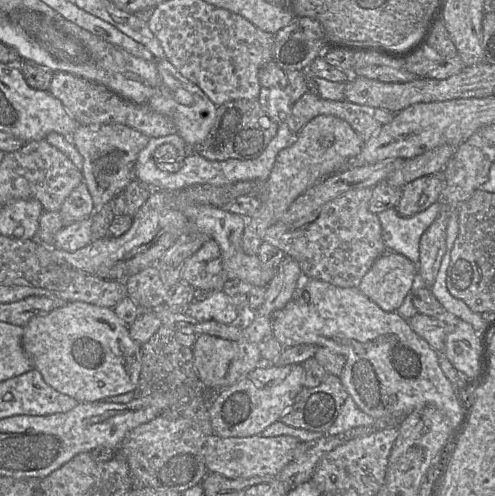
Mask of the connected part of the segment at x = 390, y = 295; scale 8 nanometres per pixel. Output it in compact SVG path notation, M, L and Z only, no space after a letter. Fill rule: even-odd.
M385 251L363 276L358 288L382 310L393 312L418 279L417 264L402 254Z

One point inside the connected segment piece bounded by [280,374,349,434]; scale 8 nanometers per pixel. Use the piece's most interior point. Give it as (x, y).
(315, 409)

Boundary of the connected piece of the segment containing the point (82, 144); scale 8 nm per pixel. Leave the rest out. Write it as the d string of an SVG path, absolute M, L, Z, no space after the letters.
M122 124L79 125L70 139L83 157L83 181L91 194L94 212L100 210L135 178L138 154L150 140L148 136Z

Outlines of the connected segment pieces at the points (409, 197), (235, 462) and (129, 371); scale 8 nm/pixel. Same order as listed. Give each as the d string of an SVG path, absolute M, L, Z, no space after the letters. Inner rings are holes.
M443 172L430 174L407 183L395 209L402 217L410 217L438 201L444 187Z
M213 434L205 446L206 467L208 473L218 473L230 479L276 475L293 460L300 442L293 436L285 435L265 437L258 434L249 437L222 438Z
M75 301L56 308L46 315L33 317L24 328L22 347L26 355L31 359L34 368L42 374L47 384L57 391L76 399L79 403L105 401L108 397L132 392L137 387L140 378L141 345L136 343L130 337L129 326L123 320L121 320L116 315L114 309L110 307L101 307L82 301Z

